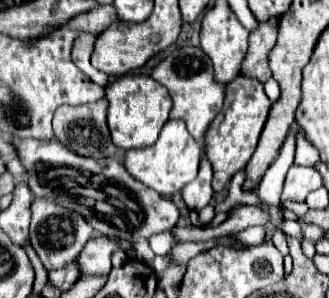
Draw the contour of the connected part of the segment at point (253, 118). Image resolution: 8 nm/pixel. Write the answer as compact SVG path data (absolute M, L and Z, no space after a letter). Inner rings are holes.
M237 76L233 82L225 86L225 104L223 110L217 114L217 118L211 122L207 134L205 134L205 154L213 164L213 190L221 192L225 184L231 180L231 176L245 168L249 158L253 156L261 130L267 122L271 110L271 102L263 90L263 84L259 80L251 80L247 76Z

